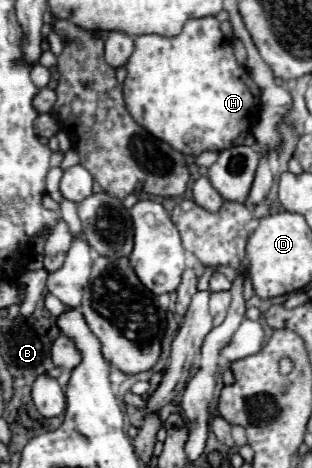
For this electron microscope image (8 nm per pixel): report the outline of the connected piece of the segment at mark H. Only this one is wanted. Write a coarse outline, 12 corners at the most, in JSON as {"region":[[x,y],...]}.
{"region":[[214,16],[136,36],[130,116],[182,154],[224,150],[260,88]]}

